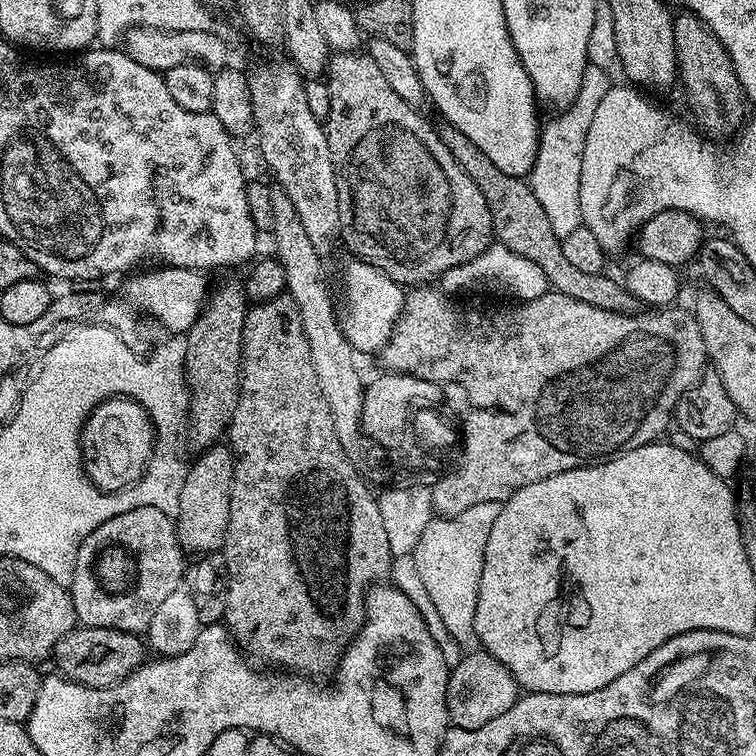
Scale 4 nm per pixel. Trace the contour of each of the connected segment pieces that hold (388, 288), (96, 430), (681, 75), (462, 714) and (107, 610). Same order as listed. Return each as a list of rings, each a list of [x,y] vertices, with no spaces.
[[[359,258],[349,261],[344,268],[344,300],[348,305],[344,308],[342,327],[349,340],[365,340],[377,350],[383,349],[396,329],[397,320],[404,313],[405,289],[373,264]]]
[[[137,391],[122,392],[103,396],[92,409],[89,409],[87,421],[80,423],[76,440],[82,446],[82,464],[88,464],[92,474],[92,490],[98,496],[128,498],[134,494],[138,484],[146,481],[150,472],[150,462],[156,452],[156,430],[154,430],[154,402],[142,402]]]
[[[687,10],[681,11],[679,15],[672,22],[676,67],[679,83],[681,85],[684,83],[688,104],[696,115],[695,123],[709,137],[728,135],[731,137],[746,118],[746,115],[744,116],[746,97],[738,82],[734,62],[730,62],[730,54],[726,54],[726,46],[722,46],[720,39],[713,34],[710,26],[706,26],[706,22],[702,22],[702,18]]]
[[[472,650],[464,654],[457,665],[450,668],[448,685],[446,686],[446,706],[449,721],[457,728],[474,730],[478,726],[486,726],[494,718],[499,718],[514,706],[522,689],[510,670],[502,662],[498,662],[489,652]]]
[[[142,506],[138,510],[126,510],[126,514],[118,514],[114,518],[110,518],[110,522],[102,522],[102,526],[98,526],[98,530],[94,530],[94,534],[86,537],[78,550],[74,578],[70,585],[77,621],[85,628],[113,628],[119,632],[147,633],[148,627],[150,626],[150,618],[154,618],[154,613],[157,612],[158,606],[162,606],[162,601],[168,595],[177,592],[181,585],[185,583],[186,564],[184,568],[184,559],[186,559],[186,553],[181,548],[176,537],[176,526],[173,517],[167,516],[160,510],[155,509],[154,506]]]

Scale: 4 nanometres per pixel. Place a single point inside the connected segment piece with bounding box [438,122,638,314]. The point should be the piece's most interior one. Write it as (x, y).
(518, 221)

